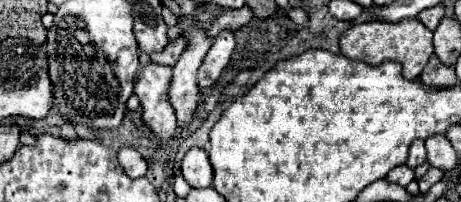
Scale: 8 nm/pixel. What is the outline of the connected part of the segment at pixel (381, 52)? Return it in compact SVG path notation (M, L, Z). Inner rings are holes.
M402 20L396 24L384 24L384 22L364 22L348 28L340 36L340 50L350 60L362 60L368 66L378 66L386 60L398 62L404 66L404 76L408 80L414 80L420 76L424 66L428 64L428 58L434 54L432 46L432 32L418 20Z

